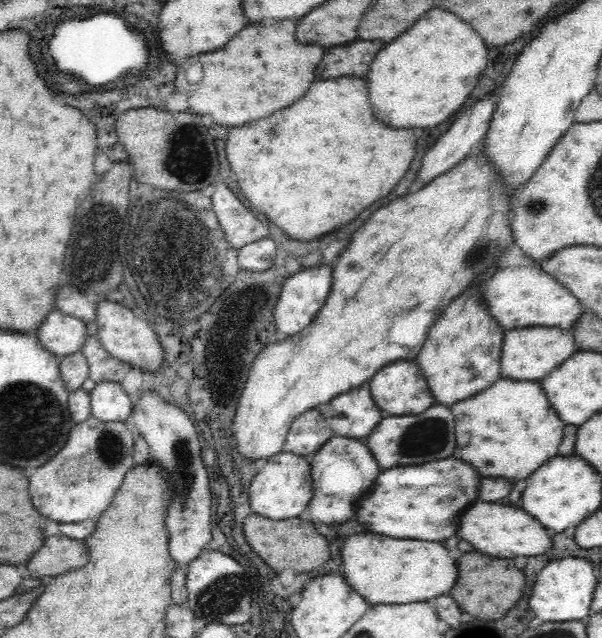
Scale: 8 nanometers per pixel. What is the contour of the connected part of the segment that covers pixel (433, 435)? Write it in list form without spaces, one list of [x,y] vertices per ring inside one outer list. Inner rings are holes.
[[[439,403],[417,415],[385,416],[367,437],[367,447],[375,455],[381,469],[421,465],[453,456],[455,449],[455,416],[449,407]]]

